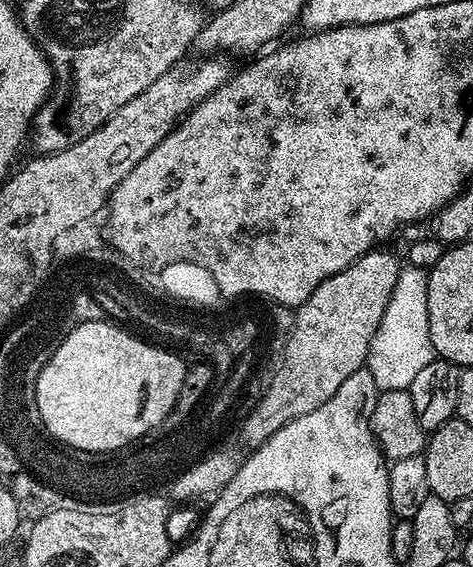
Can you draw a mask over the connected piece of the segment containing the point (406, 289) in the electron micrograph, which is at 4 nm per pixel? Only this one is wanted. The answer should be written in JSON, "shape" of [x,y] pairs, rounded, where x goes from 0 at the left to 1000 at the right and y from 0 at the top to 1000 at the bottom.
{"shape":[[[854,471],[844,481],[844,496],[814,540],[812,559],[789,589],[778,614],[774,644],[789,660],[797,681],[808,690],[867,686],[873,667],[882,667],[888,653],[899,653],[907,638],[922,633],[920,612],[907,596],[907,540],[903,538],[903,480],[892,473]]]}

